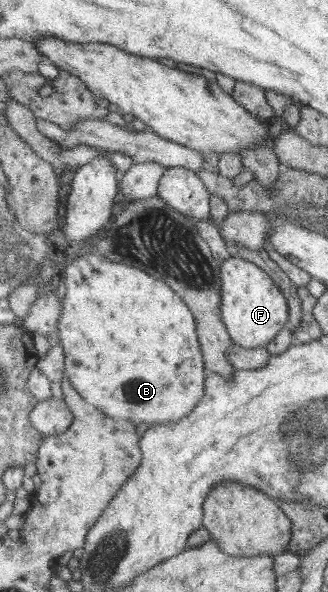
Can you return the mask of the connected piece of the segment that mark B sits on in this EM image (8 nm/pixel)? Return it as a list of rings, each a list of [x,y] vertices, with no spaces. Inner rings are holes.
[[[90,253],[76,258],[70,267],[64,271],[64,280],[67,287],[65,299],[62,301],[62,319],[58,324],[58,342],[65,349],[65,372],[70,379],[74,389],[93,403],[102,411],[106,411],[106,415],[114,415],[115,418],[132,418],[134,423],[148,423],[148,425],[162,425],[162,423],[170,423],[188,417],[194,412],[194,408],[201,402],[205,394],[205,357],[203,355],[201,341],[198,335],[197,319],[189,305],[182,300],[182,297],[173,291],[169,283],[162,279],[146,275],[146,271],[136,267],[129,267],[122,263],[115,263],[101,256]]]

